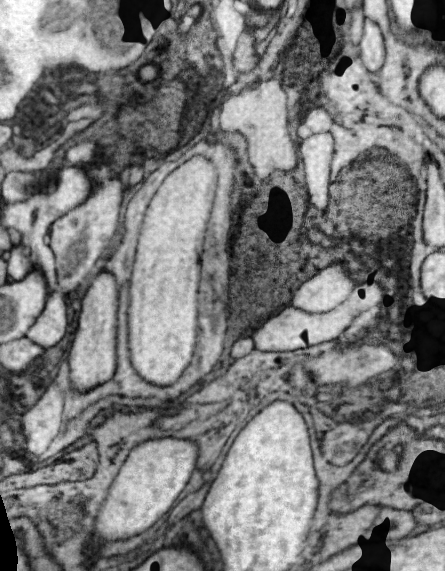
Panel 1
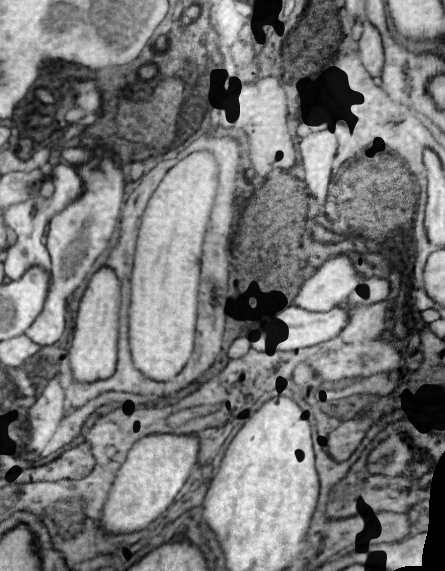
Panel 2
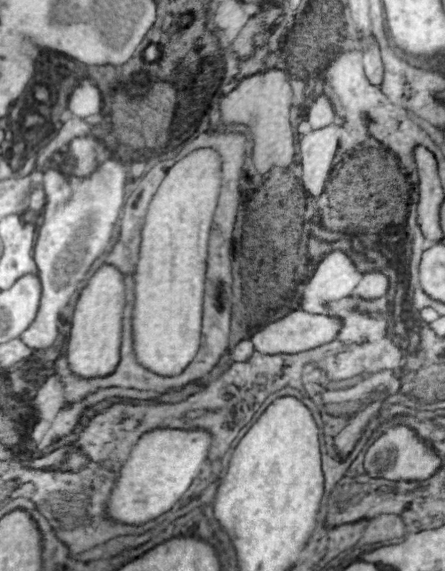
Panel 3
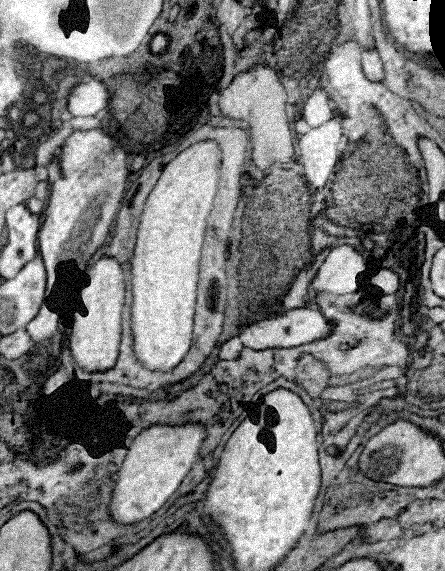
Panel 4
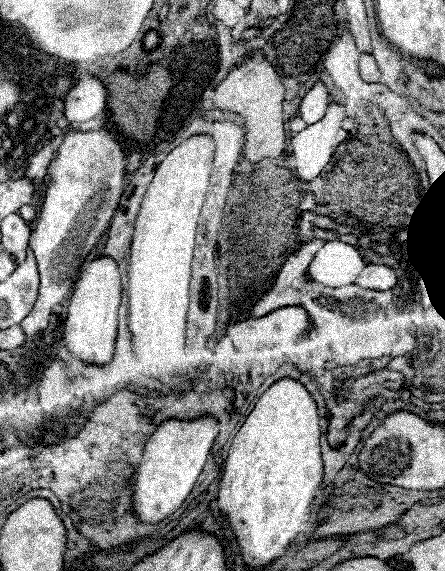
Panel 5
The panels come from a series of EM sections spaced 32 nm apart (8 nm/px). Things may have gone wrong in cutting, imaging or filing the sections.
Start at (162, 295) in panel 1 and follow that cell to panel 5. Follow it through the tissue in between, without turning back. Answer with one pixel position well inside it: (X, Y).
(165, 240)

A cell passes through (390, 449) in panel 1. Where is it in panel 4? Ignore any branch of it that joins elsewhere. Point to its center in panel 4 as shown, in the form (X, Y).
(421, 462)

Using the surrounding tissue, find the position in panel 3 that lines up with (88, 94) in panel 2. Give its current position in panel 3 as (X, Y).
(85, 95)

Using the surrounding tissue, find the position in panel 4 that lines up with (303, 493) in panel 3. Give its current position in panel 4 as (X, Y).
(298, 490)

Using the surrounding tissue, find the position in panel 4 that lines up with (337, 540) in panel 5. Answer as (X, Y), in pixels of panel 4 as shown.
(335, 540)

